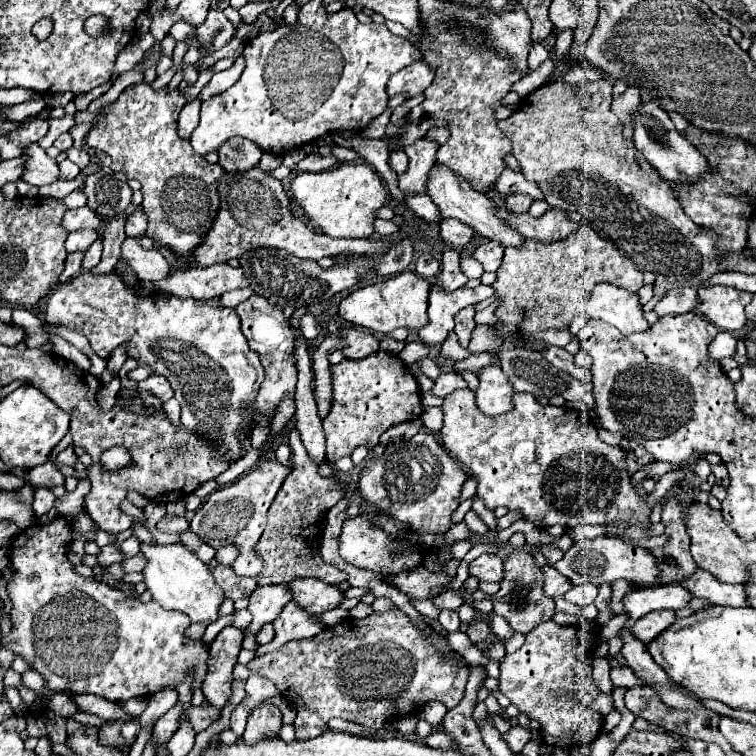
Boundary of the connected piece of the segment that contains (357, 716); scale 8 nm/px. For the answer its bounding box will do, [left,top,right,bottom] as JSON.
[247,608,469,740]

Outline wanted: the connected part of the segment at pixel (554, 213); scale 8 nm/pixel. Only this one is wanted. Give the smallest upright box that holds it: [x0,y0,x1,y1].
[487,190,577,242]

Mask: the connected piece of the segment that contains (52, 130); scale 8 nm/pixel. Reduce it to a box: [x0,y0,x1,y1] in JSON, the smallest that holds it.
[38,114,75,149]

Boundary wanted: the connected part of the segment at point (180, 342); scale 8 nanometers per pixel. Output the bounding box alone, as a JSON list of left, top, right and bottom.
[45,272,263,458]

